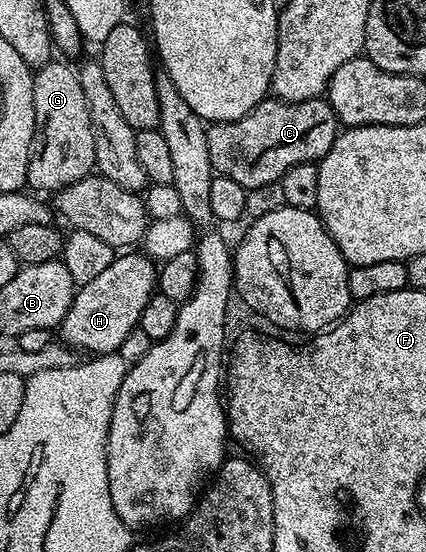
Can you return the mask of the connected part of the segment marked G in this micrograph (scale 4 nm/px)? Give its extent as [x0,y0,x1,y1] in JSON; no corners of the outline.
[27,58,96,194]

